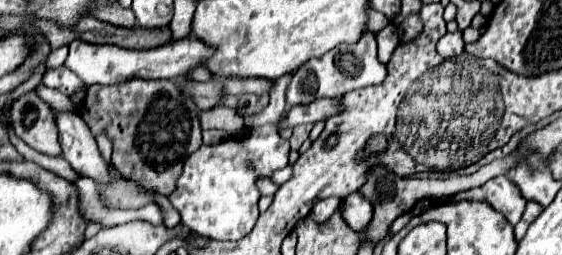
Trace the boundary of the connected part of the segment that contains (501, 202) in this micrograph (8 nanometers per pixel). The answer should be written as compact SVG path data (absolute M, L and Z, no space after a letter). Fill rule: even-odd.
M506 175L494 177L482 187L452 197L452 201L460 201L460 199L478 199L490 203L498 213L502 213L508 219L510 225L516 225L520 221L526 207L526 201L520 197L518 187L514 187L514 183Z

